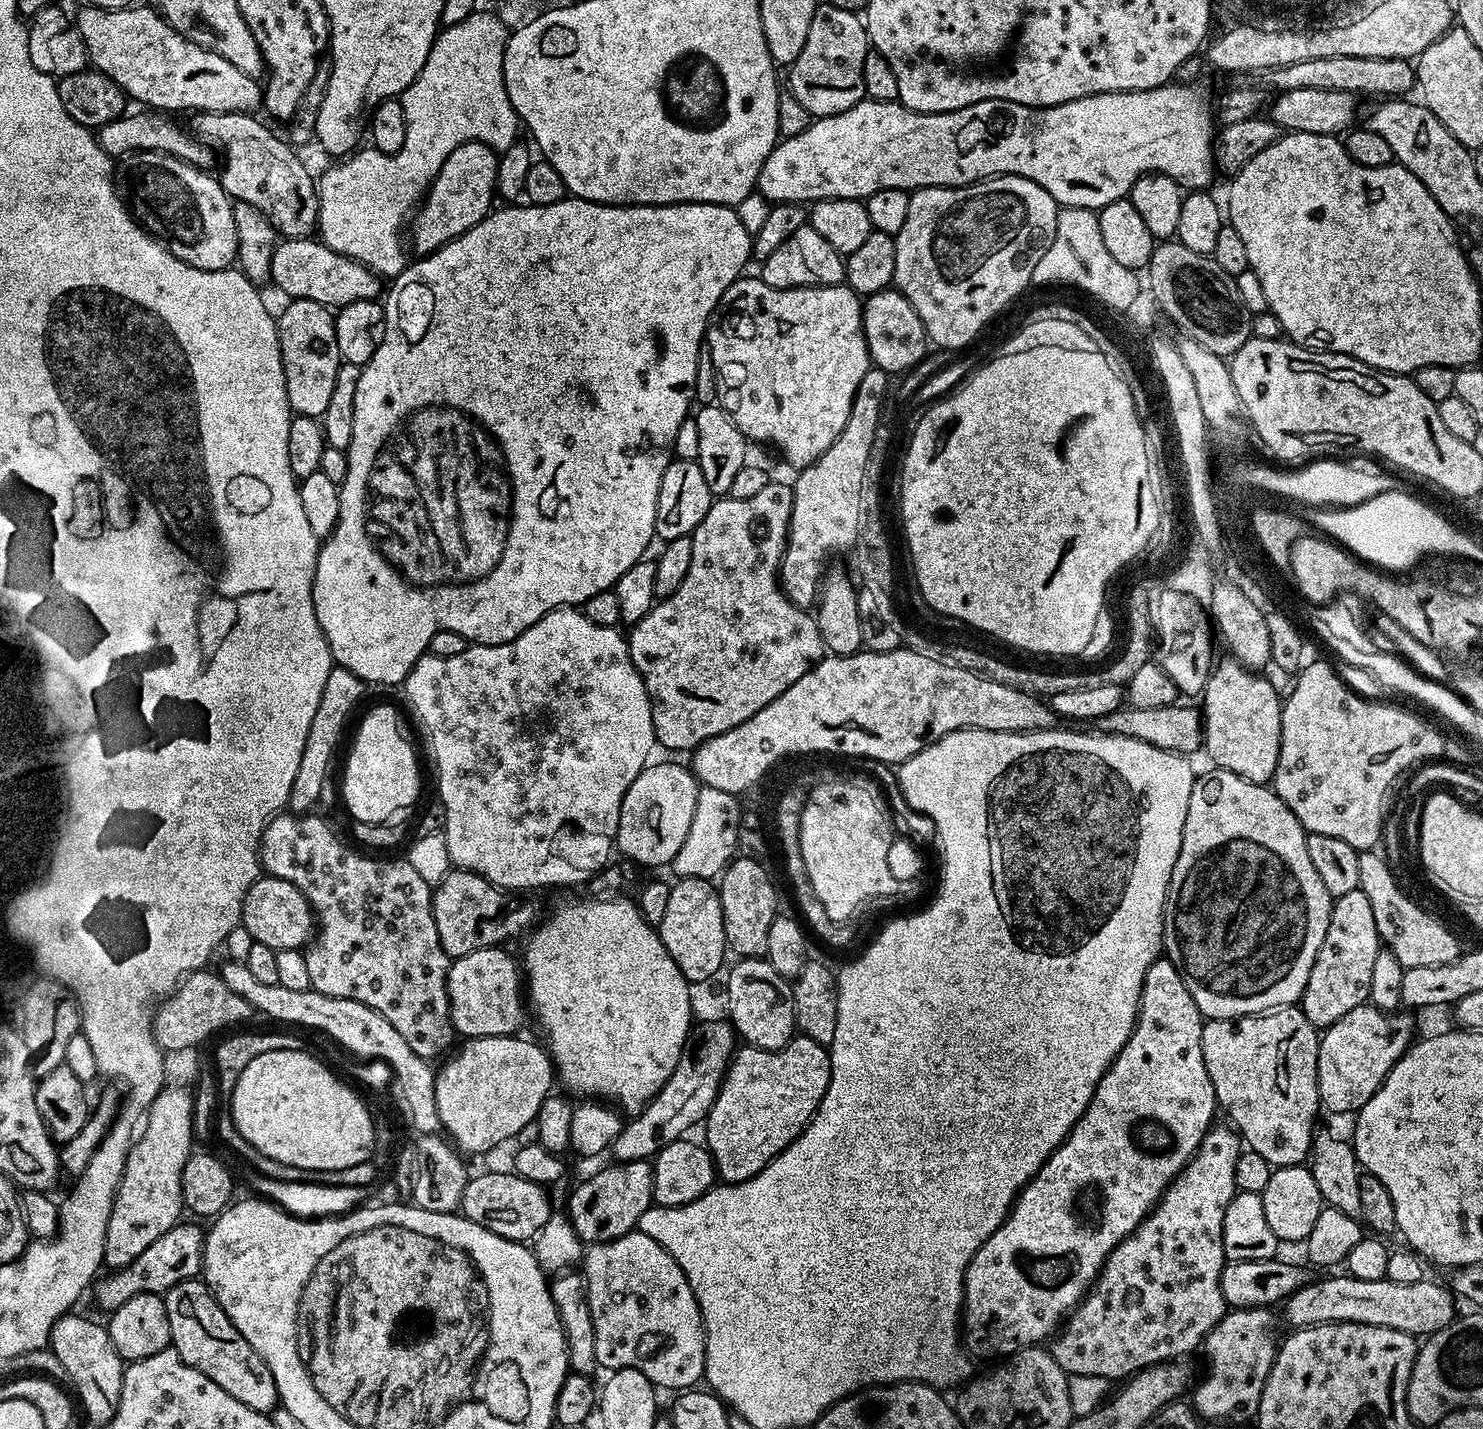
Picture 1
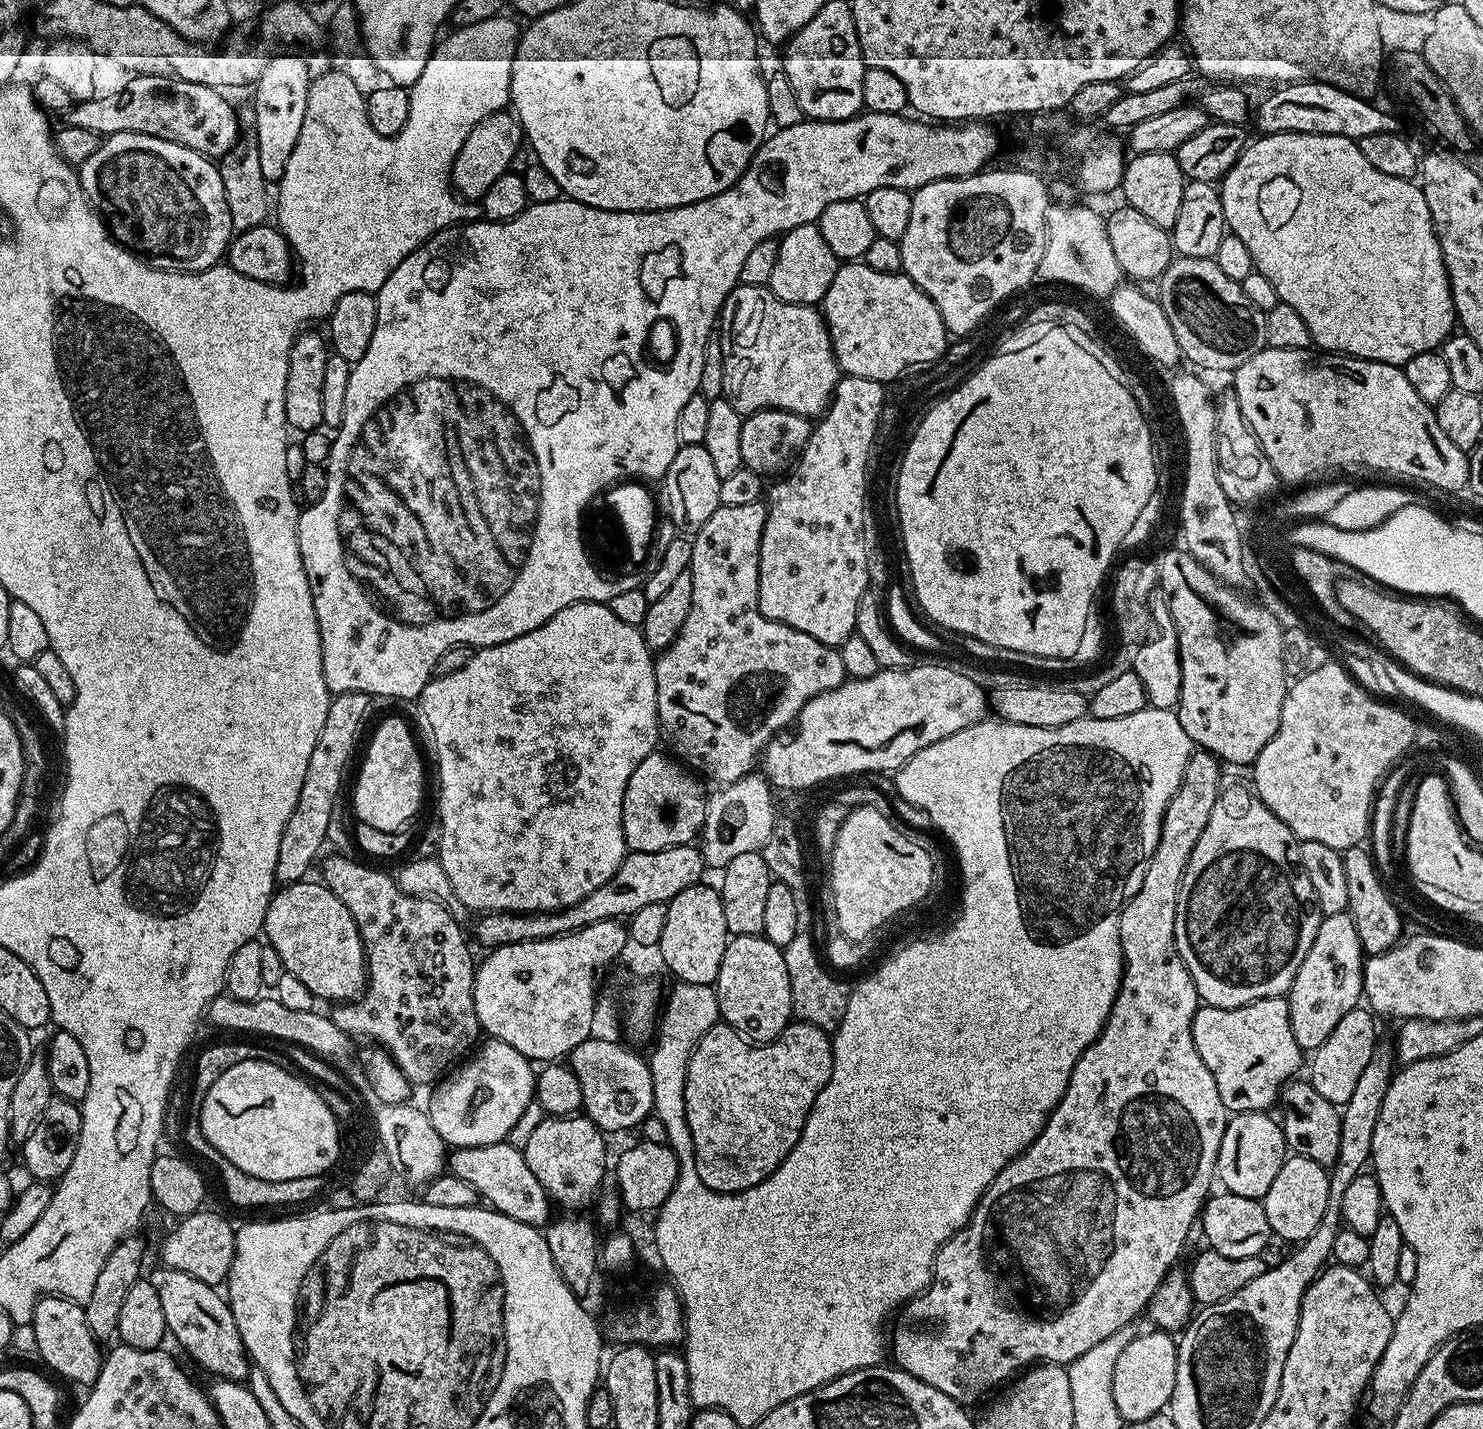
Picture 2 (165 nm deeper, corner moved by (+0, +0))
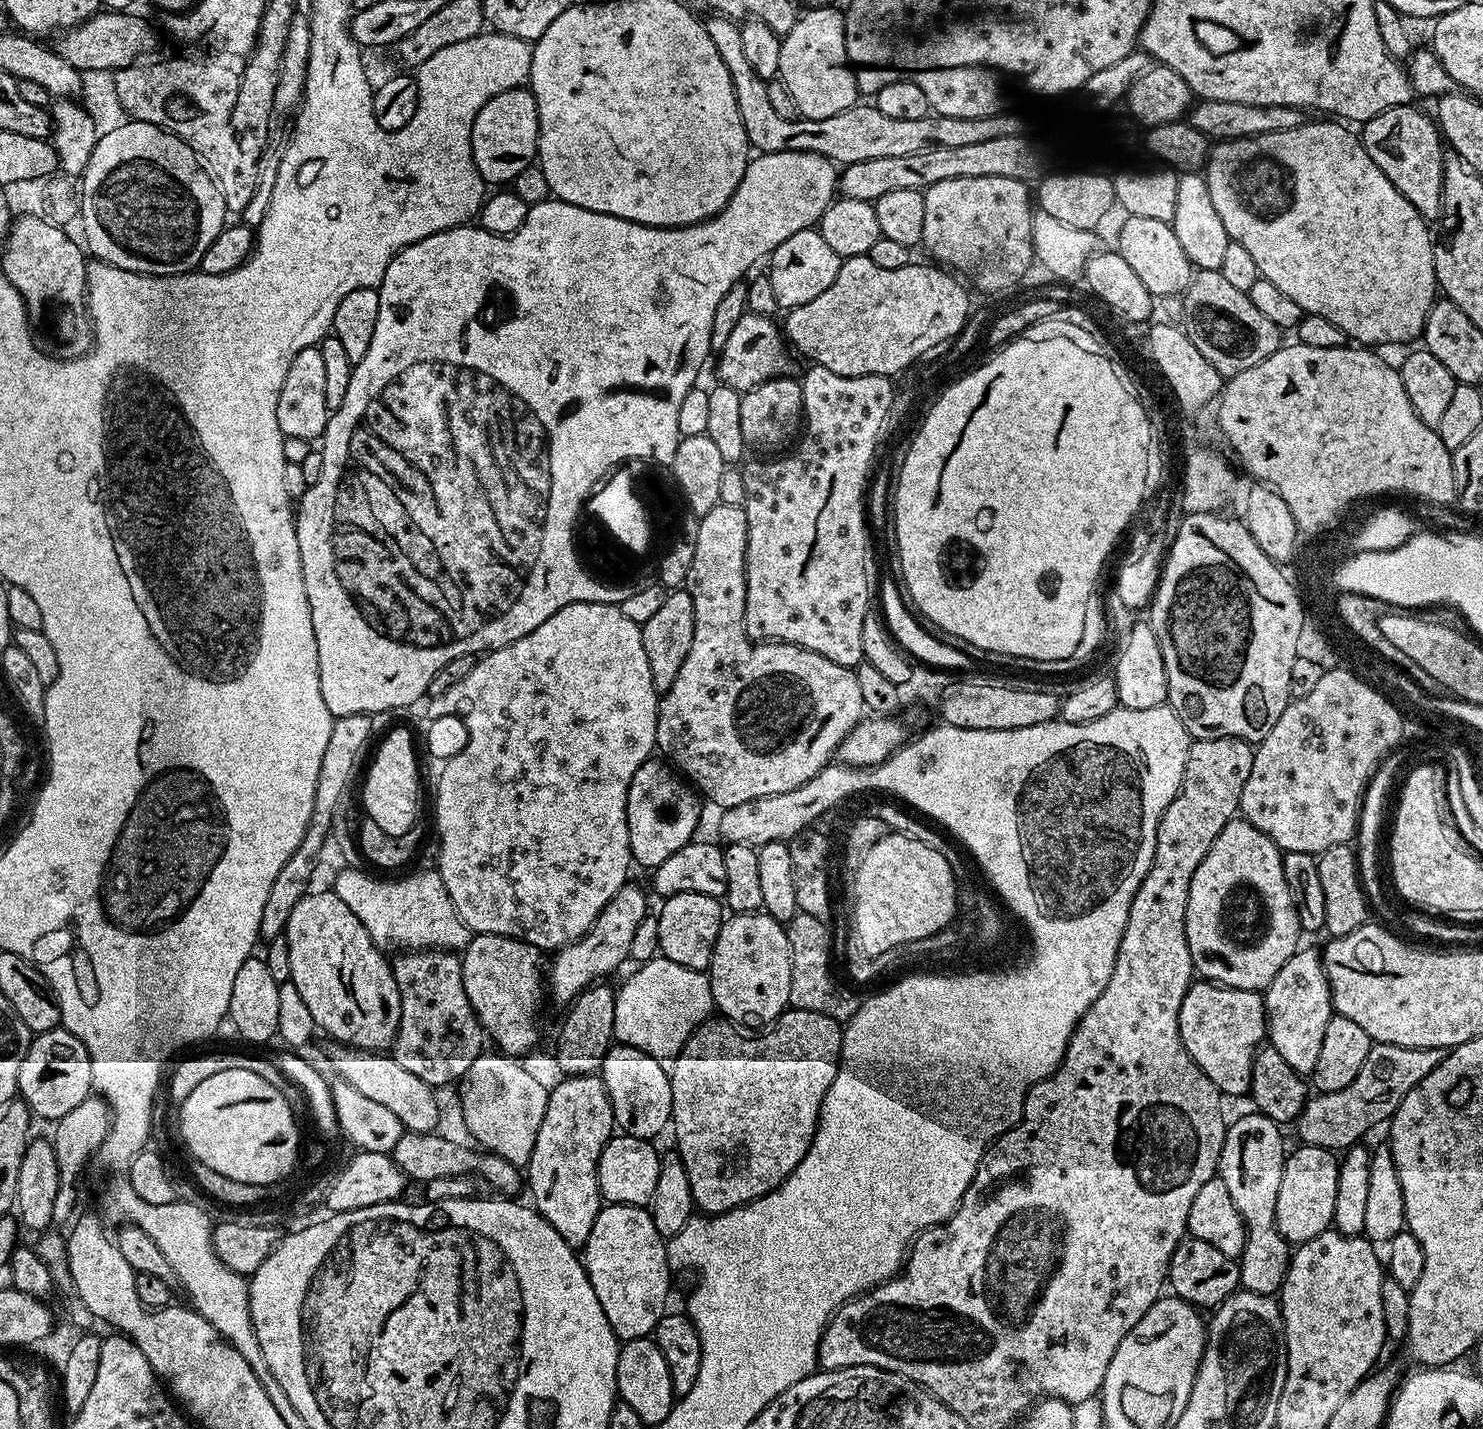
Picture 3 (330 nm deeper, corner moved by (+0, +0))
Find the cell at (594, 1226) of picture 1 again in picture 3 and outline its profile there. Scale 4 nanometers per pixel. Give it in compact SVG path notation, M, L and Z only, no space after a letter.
M405 1130L402 1138L392 1148L390 1153L392 1160L402 1170L402 1174L409 1181L437 1180L438 1178L450 1178L451 1176L472 1176L475 1174L481 1181L485 1180L492 1188L497 1188L497 1193L512 1194L516 1188L516 1174L518 1168L507 1161L506 1158L496 1156L489 1151L480 1151L475 1147L467 1148L456 1140L447 1140L436 1132L410 1132Z

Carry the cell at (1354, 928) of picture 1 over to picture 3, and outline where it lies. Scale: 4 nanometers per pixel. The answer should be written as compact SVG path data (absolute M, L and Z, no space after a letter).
M1301 947L1274 974L1274 978L1263 989L1266 1040L1298 1075L1311 1077L1318 1066L1318 1053L1322 1050L1322 1038L1326 1038L1326 1026L1334 1015L1332 991L1328 976L1324 973L1324 962L1319 951Z

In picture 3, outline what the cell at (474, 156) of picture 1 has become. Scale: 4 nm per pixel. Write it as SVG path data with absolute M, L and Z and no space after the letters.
M527 87L494 94L478 110L472 123L472 157L485 185L504 186L522 170L533 167L540 147L540 123L534 94Z

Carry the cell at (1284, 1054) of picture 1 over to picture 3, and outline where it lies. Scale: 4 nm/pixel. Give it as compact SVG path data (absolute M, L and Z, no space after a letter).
M1194 982L1182 998L1182 1010L1178 1014L1180 1037L1190 1058L1214 1082L1214 1086L1225 1097L1249 1095L1252 1086L1252 1063L1258 1049L1266 1040L1266 1021L1264 1019L1264 997L1260 992L1241 988L1226 988L1223 984Z

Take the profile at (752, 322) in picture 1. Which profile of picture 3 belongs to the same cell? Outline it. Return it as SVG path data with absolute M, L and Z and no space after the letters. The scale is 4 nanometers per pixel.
M745 311L744 316L738 318L737 324L734 325L730 338L726 338L726 346L718 353L719 379L735 392L746 393L759 384L765 384L767 380L783 377L784 371L792 364L788 352L790 353L790 348L781 325L773 317Z

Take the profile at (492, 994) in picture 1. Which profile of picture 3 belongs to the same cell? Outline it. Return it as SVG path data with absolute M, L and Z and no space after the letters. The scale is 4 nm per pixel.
M635 882L623 884L606 902L602 914L598 914L592 929L581 938L575 940L573 944L568 944L555 953L552 965L546 968L546 992L556 1004L567 1006L592 984L603 981L608 975L619 966L623 960L627 961L630 957L630 945L638 926L649 915L648 908L649 893L639 888Z

